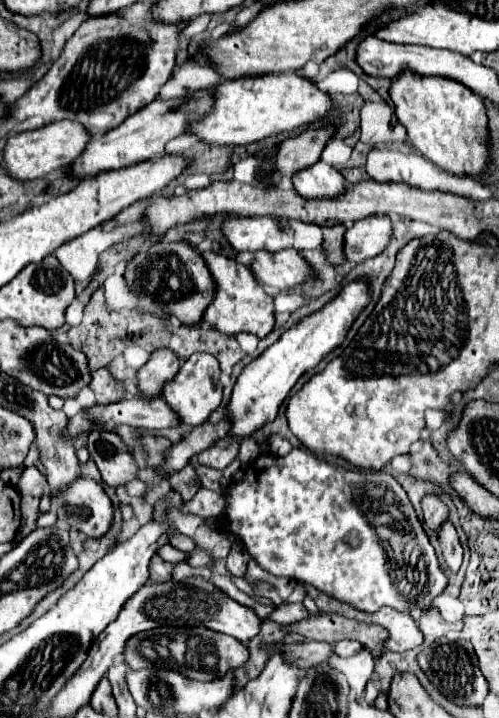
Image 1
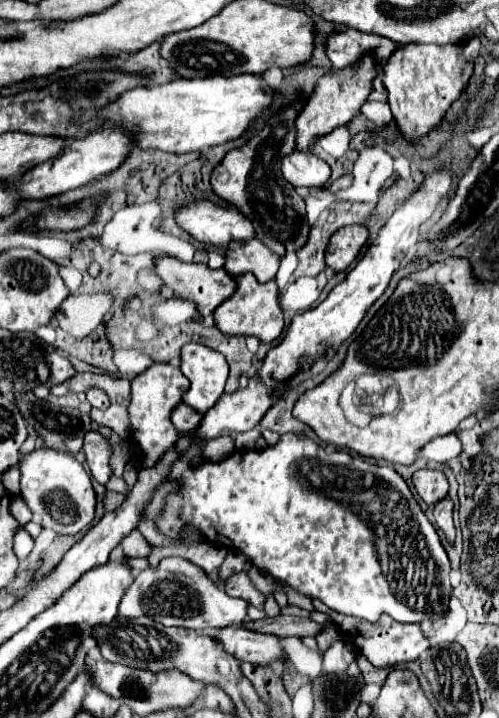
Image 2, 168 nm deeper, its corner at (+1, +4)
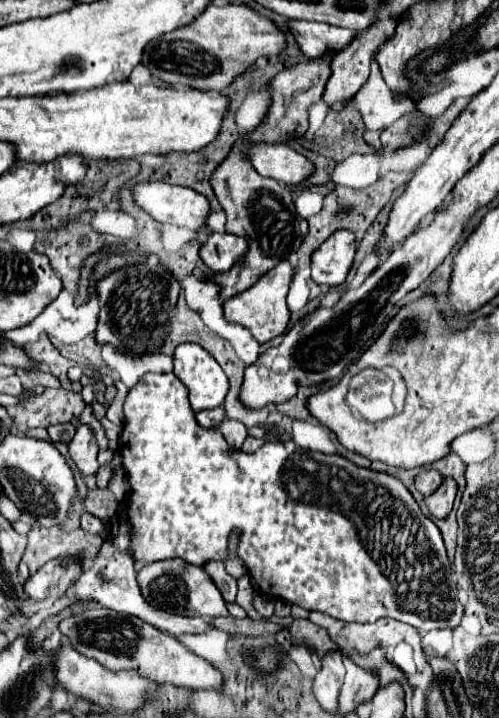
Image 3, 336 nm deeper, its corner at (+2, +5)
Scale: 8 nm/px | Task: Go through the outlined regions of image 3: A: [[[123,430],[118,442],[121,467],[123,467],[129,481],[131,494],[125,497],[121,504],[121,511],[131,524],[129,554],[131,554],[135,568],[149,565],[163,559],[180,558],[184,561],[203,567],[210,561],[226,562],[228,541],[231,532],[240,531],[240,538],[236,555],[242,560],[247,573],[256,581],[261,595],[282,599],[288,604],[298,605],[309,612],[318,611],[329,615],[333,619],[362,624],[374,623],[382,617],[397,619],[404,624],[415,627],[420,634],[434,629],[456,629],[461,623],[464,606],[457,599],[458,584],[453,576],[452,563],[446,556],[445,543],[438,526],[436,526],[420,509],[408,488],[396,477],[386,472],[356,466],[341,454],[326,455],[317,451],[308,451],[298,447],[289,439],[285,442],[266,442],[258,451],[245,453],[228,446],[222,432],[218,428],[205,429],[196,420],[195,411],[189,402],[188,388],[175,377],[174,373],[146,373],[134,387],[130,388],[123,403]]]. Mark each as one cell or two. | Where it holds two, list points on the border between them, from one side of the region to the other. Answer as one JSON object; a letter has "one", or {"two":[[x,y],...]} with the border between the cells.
{"A":"one"}

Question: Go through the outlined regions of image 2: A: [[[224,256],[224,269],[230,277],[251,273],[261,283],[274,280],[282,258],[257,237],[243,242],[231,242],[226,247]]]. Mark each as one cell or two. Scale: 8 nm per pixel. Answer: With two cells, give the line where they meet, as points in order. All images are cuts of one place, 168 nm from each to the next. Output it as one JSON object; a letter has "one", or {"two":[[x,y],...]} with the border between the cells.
{"A":"one"}

